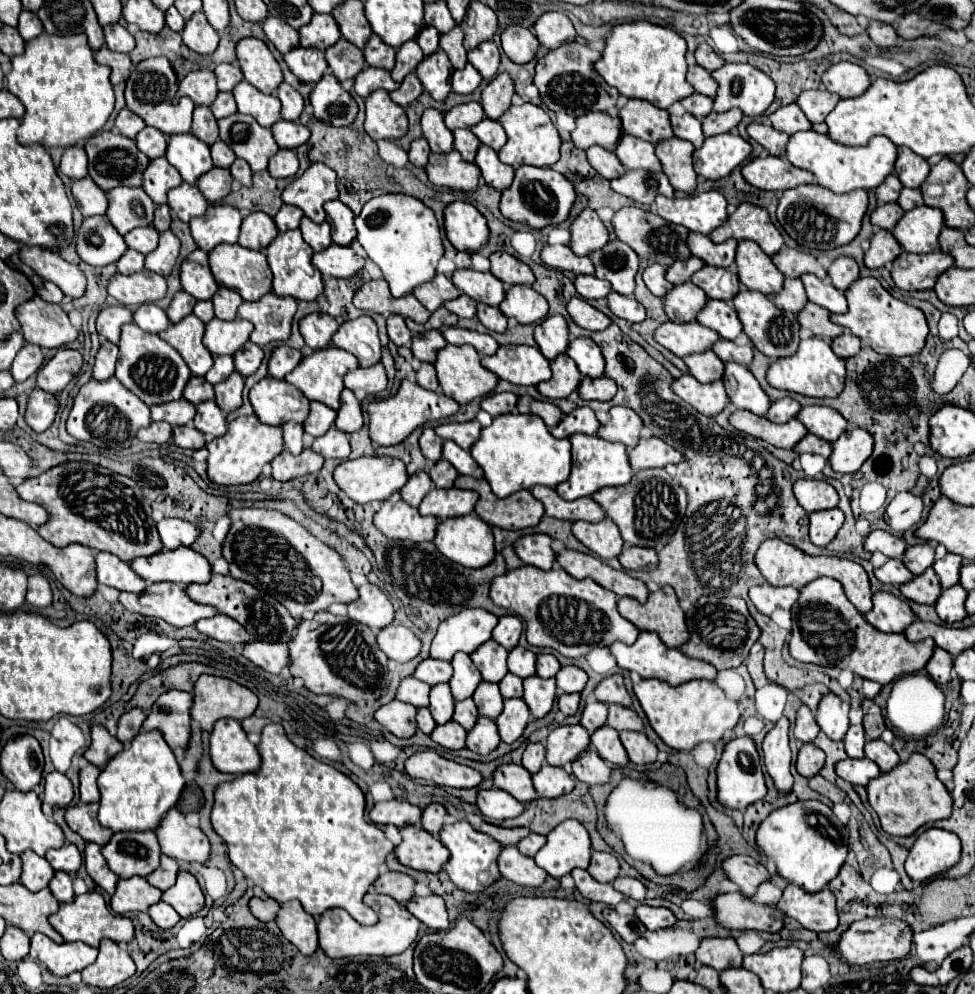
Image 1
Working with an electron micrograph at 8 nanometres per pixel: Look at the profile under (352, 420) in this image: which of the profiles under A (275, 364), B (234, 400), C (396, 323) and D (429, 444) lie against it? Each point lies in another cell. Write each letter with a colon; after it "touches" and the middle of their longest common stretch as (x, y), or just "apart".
A: apart
B: apart
C: apart
D: apart

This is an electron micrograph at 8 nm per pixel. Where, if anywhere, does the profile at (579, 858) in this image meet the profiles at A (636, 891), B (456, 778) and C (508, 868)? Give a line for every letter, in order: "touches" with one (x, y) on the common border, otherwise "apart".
A: apart
B: apart
C: touches (540, 867)

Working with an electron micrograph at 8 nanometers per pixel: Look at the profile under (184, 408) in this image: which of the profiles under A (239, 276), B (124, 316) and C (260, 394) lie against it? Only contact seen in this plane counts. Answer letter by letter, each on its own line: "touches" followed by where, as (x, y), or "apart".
A: apart
B: apart
C: apart

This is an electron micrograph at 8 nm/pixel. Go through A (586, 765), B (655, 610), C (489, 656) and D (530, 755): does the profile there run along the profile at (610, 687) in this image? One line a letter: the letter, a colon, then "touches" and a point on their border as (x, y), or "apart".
A: apart
B: apart
C: apart
D: apart

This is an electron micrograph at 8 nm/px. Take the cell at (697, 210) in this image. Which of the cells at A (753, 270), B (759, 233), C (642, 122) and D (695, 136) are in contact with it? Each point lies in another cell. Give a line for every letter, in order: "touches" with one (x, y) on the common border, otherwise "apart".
A: apart
B: touches (719, 226)
C: apart
D: apart

